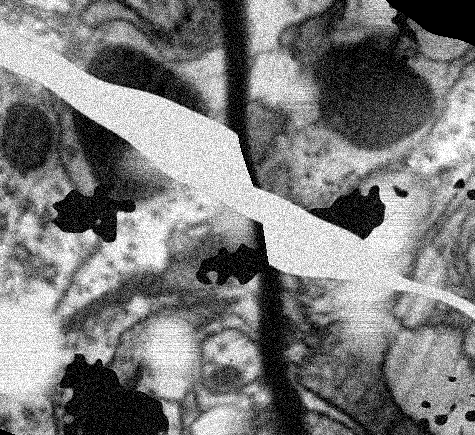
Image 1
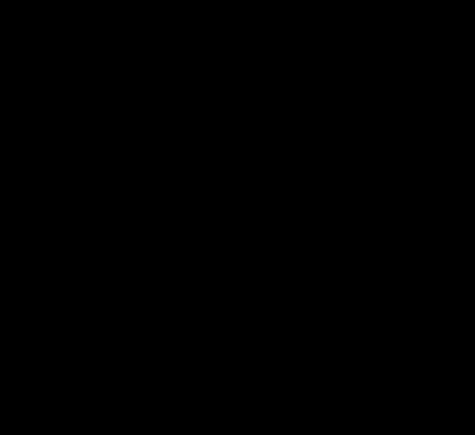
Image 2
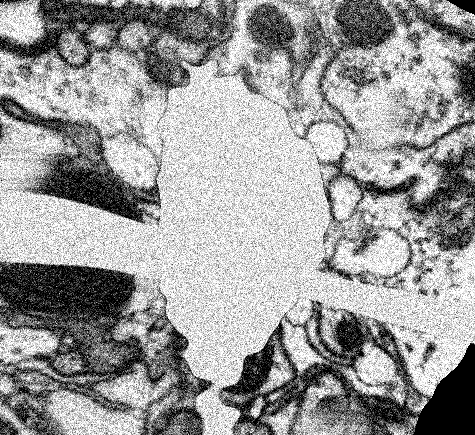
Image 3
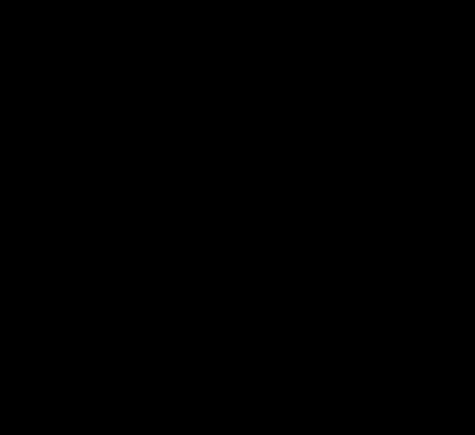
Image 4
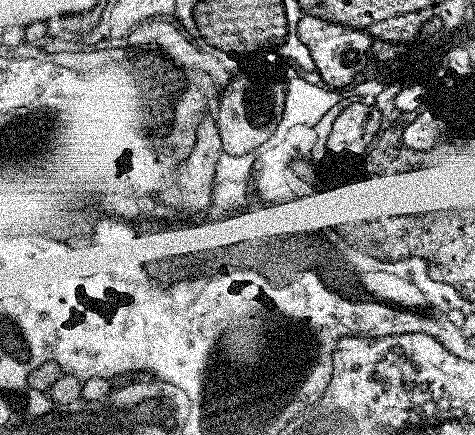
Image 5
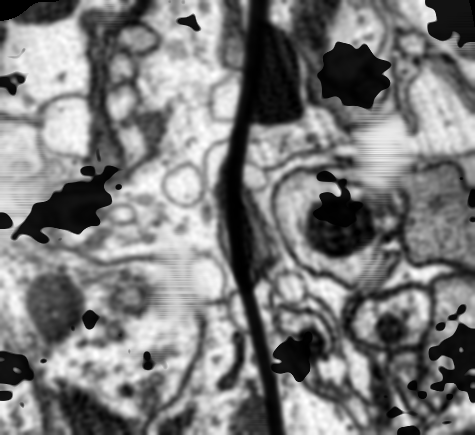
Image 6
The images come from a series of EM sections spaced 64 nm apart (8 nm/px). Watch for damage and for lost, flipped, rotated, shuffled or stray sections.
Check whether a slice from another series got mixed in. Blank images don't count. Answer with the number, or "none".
none

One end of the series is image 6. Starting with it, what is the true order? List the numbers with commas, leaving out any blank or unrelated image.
6, 3, 1, 5

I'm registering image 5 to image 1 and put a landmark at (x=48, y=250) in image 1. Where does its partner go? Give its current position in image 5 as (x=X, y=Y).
(x=386, y=358)

